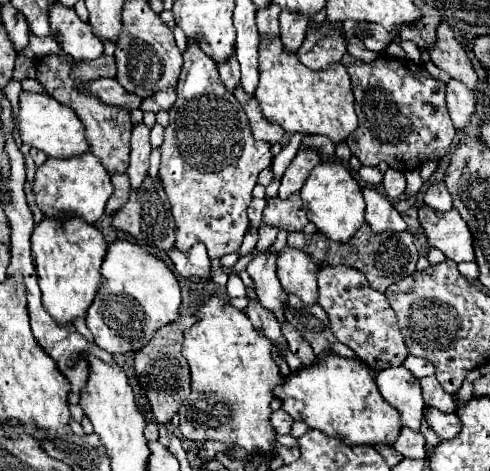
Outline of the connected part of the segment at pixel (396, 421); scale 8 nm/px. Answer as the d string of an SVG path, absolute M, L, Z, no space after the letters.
M336 354L322 356L312 366L304 366L300 372L292 372L280 392L282 410L286 410L294 420L306 422L310 428L320 430L332 438L354 444L394 444L400 436L400 416L398 412L380 396L374 382L372 370L352 358L342 358Z

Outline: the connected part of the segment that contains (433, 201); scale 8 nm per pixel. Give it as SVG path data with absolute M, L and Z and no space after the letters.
M430 184L430 188L428 188L426 194L424 194L424 202L426 202L428 206L436 208L438 212L448 212L448 210L454 208L454 206L452 206L452 196L450 196L450 192L446 190L446 186L432 186L432 184Z

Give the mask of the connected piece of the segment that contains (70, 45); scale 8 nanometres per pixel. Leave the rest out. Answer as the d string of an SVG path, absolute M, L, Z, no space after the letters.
M56 4L52 8L52 28L60 32L62 50L74 60L96 60L102 56L102 42L92 36L90 24L82 22L72 8Z

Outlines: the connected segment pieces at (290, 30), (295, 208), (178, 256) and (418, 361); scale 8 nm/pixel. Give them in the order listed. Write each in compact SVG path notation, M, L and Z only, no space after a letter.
M288 10L280 12L280 40L282 40L286 52L290 52L290 54L298 52L298 48L302 46L302 42L306 38L306 32L308 32L308 26L312 20L314 22L326 20L324 12L318 12L314 18L292 14Z
M292 194L288 200L272 198L264 210L264 224L274 226L278 230L286 230L288 234L300 232L308 224L300 196Z
M194 244L194 248L188 252L180 252L180 250L172 248L168 252L168 256L172 258L180 276L184 276L184 278L196 276L202 280L210 280L210 258L208 258L204 244Z
M408 356L404 366L416 376L416 378L424 378L424 376L432 376L434 374L434 366L424 360L424 358L416 358L416 356Z

